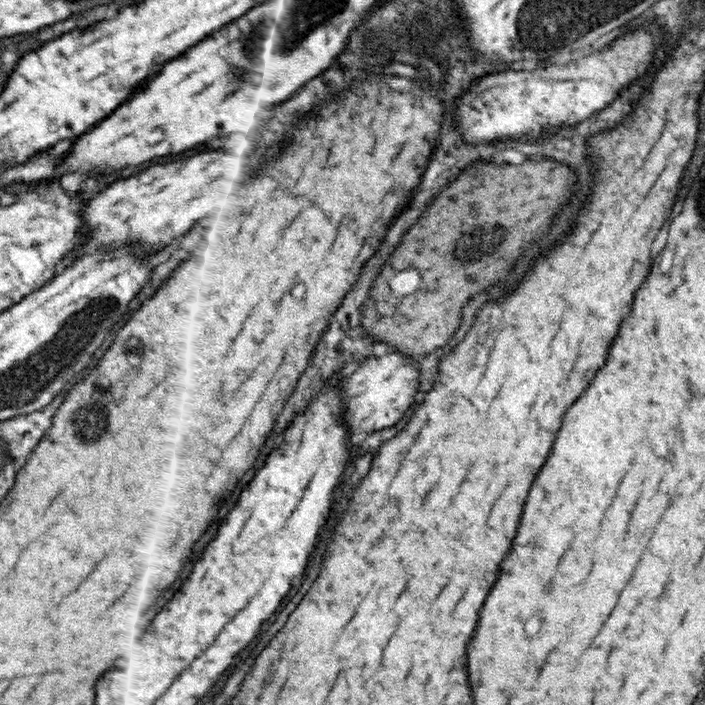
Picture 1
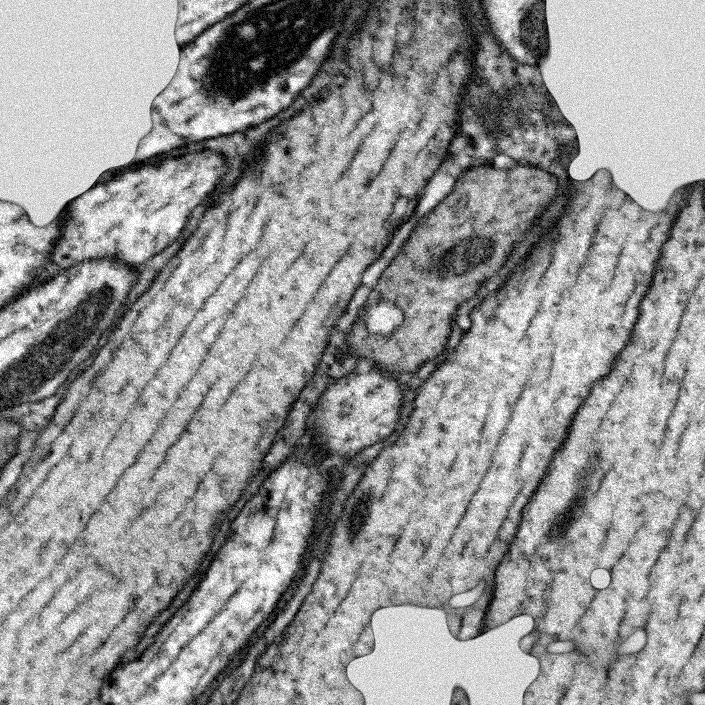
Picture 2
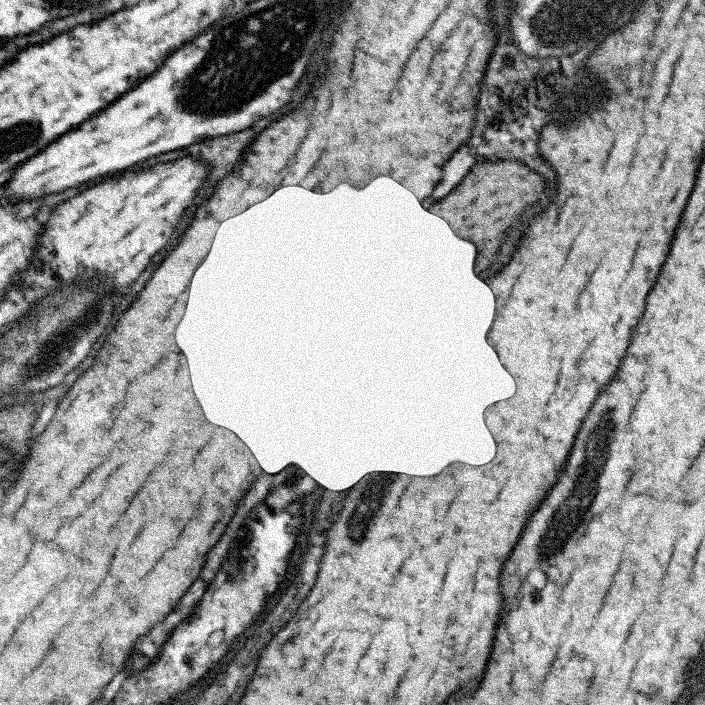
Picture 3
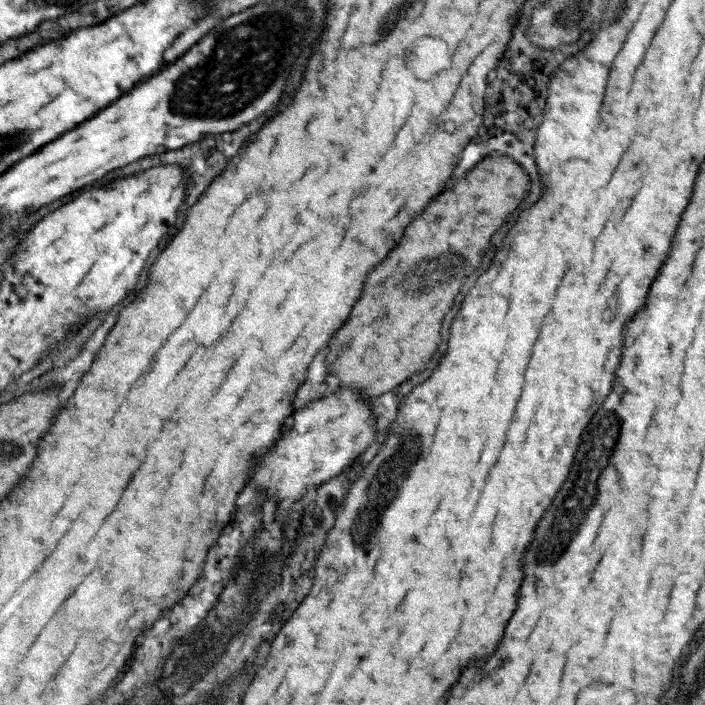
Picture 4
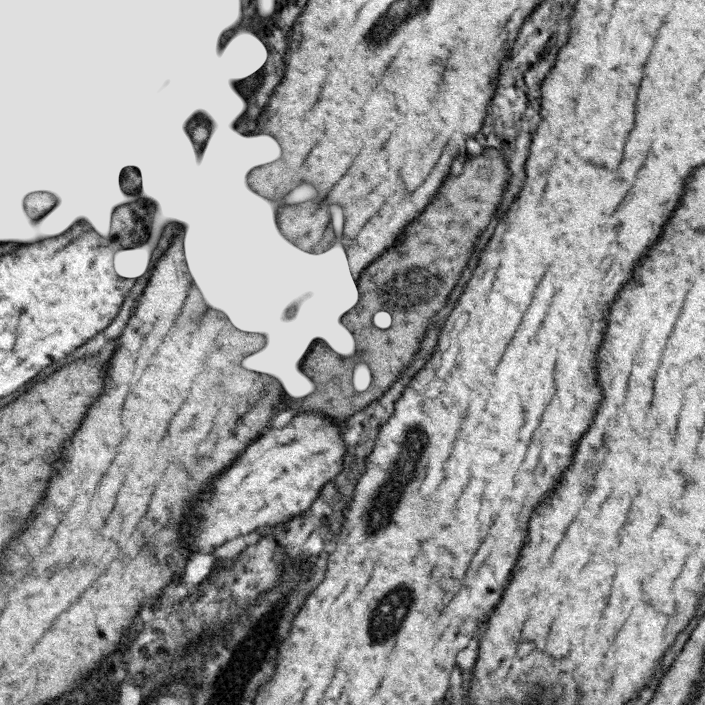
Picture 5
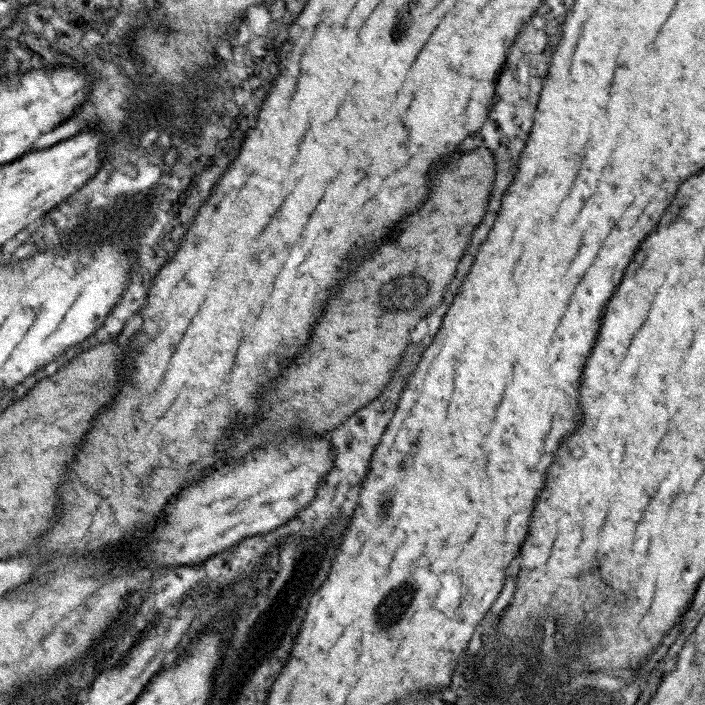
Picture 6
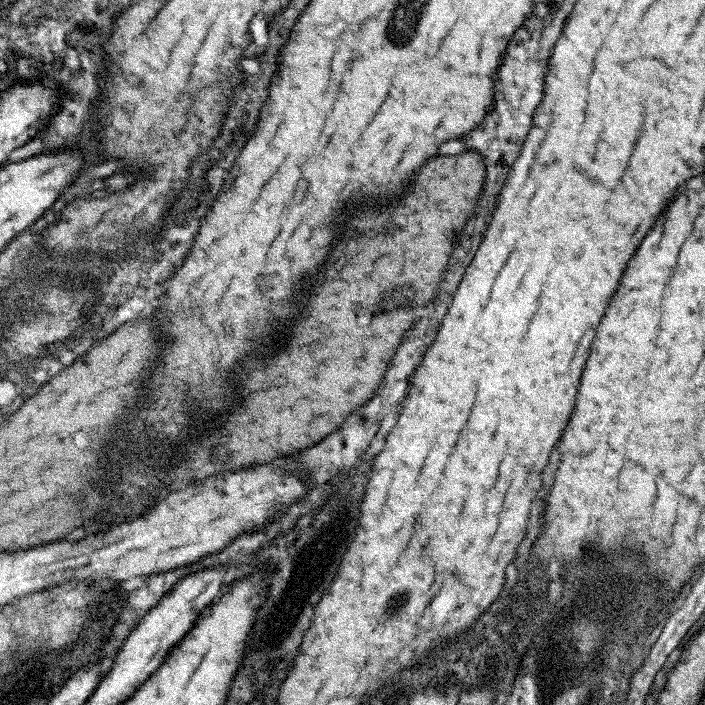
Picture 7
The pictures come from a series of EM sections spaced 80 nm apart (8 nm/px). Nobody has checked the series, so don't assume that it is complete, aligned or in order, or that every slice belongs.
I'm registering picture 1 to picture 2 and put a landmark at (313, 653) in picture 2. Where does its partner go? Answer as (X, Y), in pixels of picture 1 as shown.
(315, 646)

